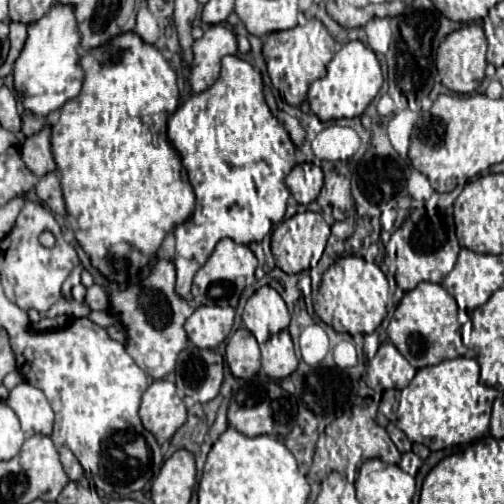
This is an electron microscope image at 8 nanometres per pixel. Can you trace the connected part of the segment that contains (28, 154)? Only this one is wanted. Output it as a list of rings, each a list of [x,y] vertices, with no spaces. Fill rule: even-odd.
[[[42,128],[36,136],[26,138],[20,152],[24,166],[28,166],[28,170],[32,170],[36,178],[42,178],[44,174],[56,170],[56,162],[50,150],[50,128]]]

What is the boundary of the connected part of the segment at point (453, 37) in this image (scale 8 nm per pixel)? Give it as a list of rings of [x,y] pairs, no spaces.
[[[468,24],[462,26],[460,30],[448,34],[444,42],[438,48],[438,58],[436,58],[436,68],[442,84],[458,94],[470,94],[474,92],[480,82],[484,80],[484,70],[486,70],[486,36],[484,30],[478,24]]]

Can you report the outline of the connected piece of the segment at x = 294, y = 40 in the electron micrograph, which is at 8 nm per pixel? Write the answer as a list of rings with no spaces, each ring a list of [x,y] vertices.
[[[310,18],[304,26],[270,34],[264,42],[262,54],[264,54],[274,88],[290,106],[300,106],[308,96],[310,84],[326,74],[326,66],[332,60],[334,50],[336,50],[336,42],[328,34],[326,26],[320,20]]]

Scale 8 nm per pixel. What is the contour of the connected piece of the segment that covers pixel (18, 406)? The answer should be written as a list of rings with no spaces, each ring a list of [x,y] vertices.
[[[22,382],[14,390],[10,390],[10,396],[6,402],[20,418],[22,430],[28,436],[34,436],[34,434],[50,436],[52,434],[54,412],[42,390],[30,386],[28,382]]]

